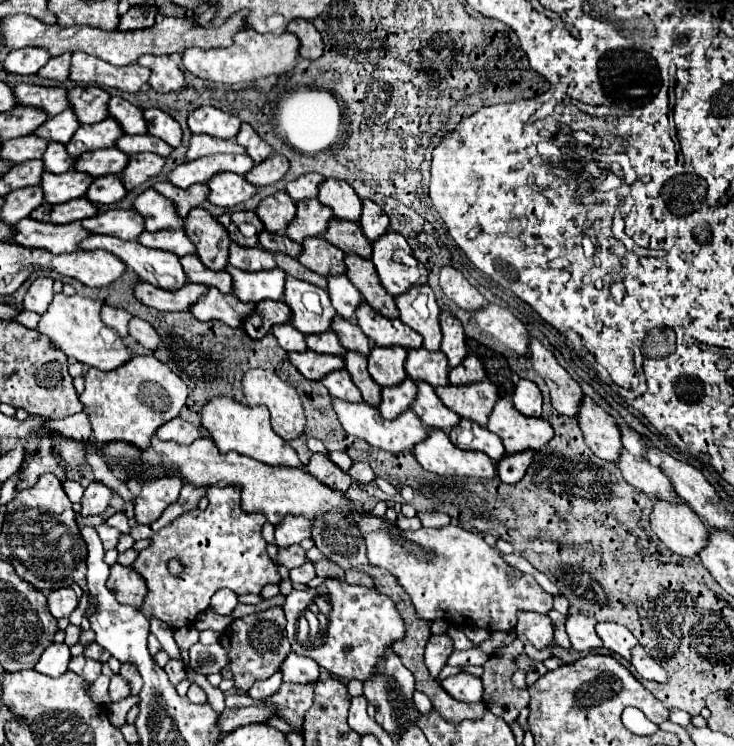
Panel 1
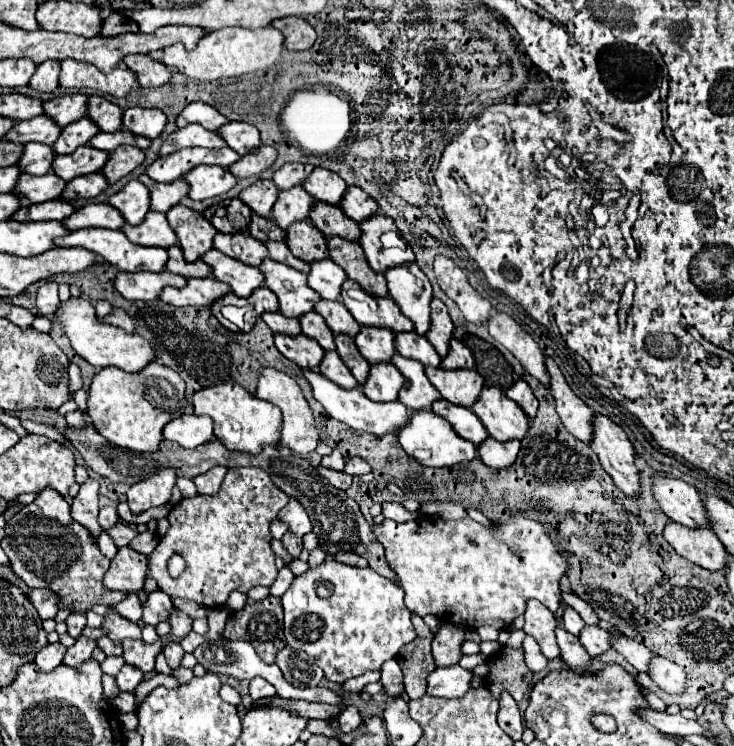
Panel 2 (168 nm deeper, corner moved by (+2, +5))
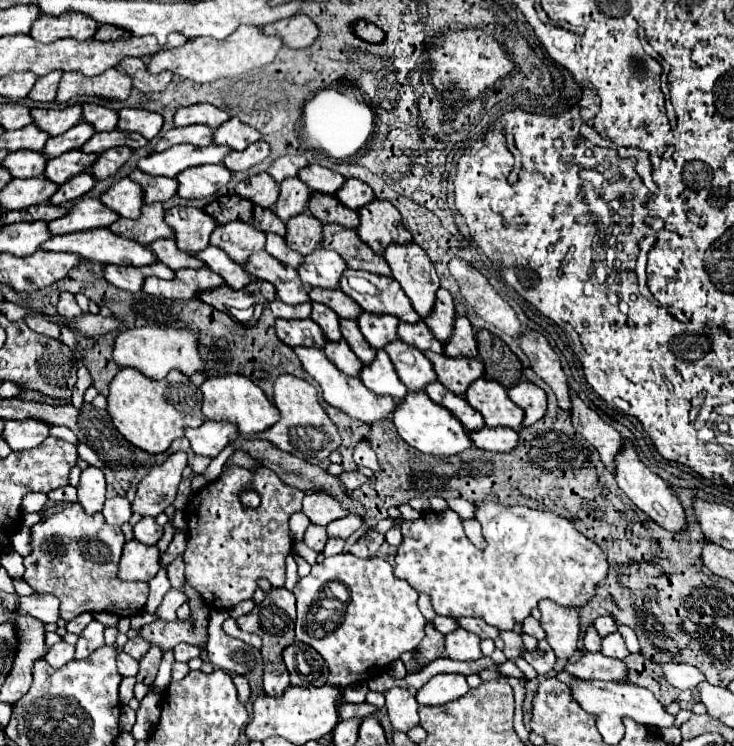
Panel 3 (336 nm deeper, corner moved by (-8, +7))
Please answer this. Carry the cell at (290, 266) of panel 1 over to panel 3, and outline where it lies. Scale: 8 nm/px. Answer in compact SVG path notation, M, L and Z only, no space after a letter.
M268 233L266 251L268 251L272 257L276 257L278 261L282 261L284 265L290 265L290 267L294 267L294 269L298 269L298 265L302 265L302 255L296 253L296 251L292 251L292 249L286 245L284 237L280 237L280 235Z

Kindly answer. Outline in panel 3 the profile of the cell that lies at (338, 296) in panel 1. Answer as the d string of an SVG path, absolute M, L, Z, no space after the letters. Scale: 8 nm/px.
M318 249L304 257L304 263L300 265L298 273L300 273L300 279L312 287L336 289L346 269L348 265L338 253L328 249Z

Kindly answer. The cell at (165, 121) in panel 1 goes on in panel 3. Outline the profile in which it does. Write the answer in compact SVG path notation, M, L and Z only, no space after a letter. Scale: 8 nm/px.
M120 109L118 111L118 129L122 131L136 131L146 139L152 139L162 129L162 115L146 109Z

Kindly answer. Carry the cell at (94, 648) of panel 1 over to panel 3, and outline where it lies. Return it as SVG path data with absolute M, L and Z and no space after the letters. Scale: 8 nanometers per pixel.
M136 635L136 637L128 639L128 641L126 641L126 645L124 645L124 651L126 651L128 655L132 655L134 659L142 657L148 649L150 649L150 645L148 645L140 635Z

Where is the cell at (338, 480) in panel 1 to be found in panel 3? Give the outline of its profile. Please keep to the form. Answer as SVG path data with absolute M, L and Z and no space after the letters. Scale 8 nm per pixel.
M350 471L350 473L342 473L340 481L344 483L344 487L348 491L354 491L354 489L358 489L366 481L366 477L362 473L358 473L358 471Z

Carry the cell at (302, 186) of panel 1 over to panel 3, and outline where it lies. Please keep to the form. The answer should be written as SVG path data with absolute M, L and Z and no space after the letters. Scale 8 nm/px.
M286 155L280 157L272 163L272 167L268 169L268 173L274 177L276 183L282 183L286 177L296 177L300 169L304 169L308 165L308 159L302 155Z

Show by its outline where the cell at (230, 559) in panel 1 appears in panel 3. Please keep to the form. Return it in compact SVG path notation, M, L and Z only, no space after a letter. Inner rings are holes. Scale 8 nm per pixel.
M232 467L226 469L216 481L208 483L204 489L194 493L188 505L188 545L184 551L184 565L186 565L186 581L190 587L194 587L202 599L210 605L216 607L220 601L220 609L232 609L240 601L252 599L254 591L258 589L260 579L268 579L272 587L282 587L286 581L286 565L284 559L288 557L292 549L292 541L288 535L288 519L292 513L300 511L302 507L302 497L304 493L296 487L290 487L280 481L280 477L266 469L266 467L256 467L256 469L244 469L244 467ZM252 489L260 495L262 503L258 507L246 507L240 501L240 493Z

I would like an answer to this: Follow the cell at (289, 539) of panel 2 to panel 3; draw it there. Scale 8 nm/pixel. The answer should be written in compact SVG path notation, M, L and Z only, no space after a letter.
M310 525L310 527L306 529L306 533L304 533L304 539L302 539L302 541L304 541L310 549L314 549L316 553L320 553L320 551L324 549L326 539L328 539L328 535L326 535L326 527Z

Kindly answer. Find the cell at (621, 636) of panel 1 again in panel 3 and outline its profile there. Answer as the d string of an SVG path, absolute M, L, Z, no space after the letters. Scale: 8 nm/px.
M658 663L664 679L676 687L676 689L694 689L700 681L704 681L704 675L694 667L694 665L686 665L686 663Z

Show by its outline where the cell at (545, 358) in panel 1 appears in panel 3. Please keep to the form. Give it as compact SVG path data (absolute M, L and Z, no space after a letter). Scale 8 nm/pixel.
M570 389L570 399L572 399L572 425L574 429L590 443L598 449L602 463L614 471L614 455L620 451L622 445L622 437L620 433L608 425L606 421L600 419L600 415L596 411L592 411L576 393L574 389Z

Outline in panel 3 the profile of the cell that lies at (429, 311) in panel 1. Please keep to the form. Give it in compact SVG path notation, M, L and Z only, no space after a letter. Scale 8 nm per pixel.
M416 243L390 245L384 257L392 269L392 277L412 301L412 307L420 317L428 317L434 309L436 291L440 289L440 279L430 257Z

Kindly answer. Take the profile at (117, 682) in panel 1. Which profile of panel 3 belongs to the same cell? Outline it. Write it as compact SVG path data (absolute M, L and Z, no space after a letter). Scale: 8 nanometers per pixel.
M152 647L140 661L140 671L136 675L136 679L144 685L152 685L154 679L156 679L156 673L158 673L158 665L160 665L160 659L162 659L162 651L158 647Z

